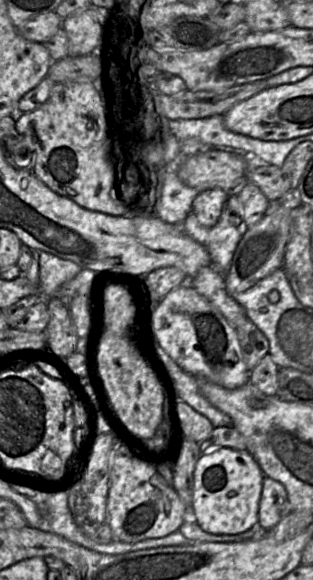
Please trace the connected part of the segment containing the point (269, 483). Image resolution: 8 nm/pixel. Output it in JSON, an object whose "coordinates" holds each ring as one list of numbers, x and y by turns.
{"coordinates":[[264,477,259,502,258,525,270,530,291,512,284,485,270,477]]}

